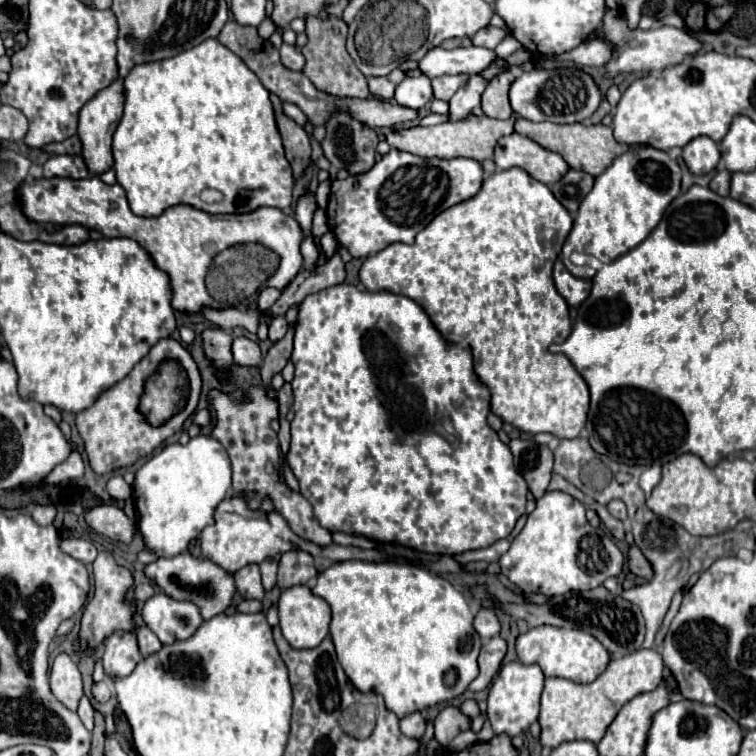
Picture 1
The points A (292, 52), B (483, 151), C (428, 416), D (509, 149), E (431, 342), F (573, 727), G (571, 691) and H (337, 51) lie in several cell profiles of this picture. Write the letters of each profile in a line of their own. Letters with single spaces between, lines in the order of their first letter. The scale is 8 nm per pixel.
A
B
C E
D
F G
H

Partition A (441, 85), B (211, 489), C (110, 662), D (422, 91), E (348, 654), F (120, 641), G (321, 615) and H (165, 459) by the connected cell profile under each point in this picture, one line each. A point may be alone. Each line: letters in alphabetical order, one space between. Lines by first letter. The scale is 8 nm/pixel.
A
B H
C F
D
E
G

